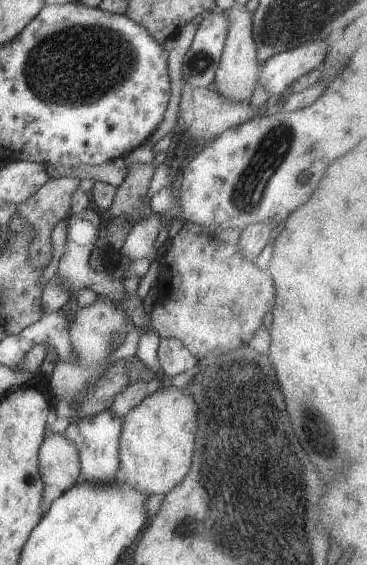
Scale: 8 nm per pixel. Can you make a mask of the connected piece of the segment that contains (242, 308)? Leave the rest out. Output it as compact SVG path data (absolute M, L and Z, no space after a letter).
M184 221L182 228L175 234L175 237L171 239L171 248L169 248L165 254L161 254L161 258L157 260L157 262L160 263L160 273L158 274L156 282L158 292L156 300L154 301L153 310L149 314L151 319L150 324L161 339L171 338L180 340L185 345L185 348L197 358L203 358L203 356L214 358L227 352L233 352L233 350L239 350L239 346L243 346L245 342L249 342L249 340L253 338L253 334L263 326L265 314L271 312L273 306L275 306L275 288L273 288L273 280L271 280L271 274L267 272L267 268L261 270L261 268L257 266L256 261L241 256L241 249L237 244L221 242L221 240L215 236L215 233L215 229L212 227L207 228L207 226L199 226L199 224Z

